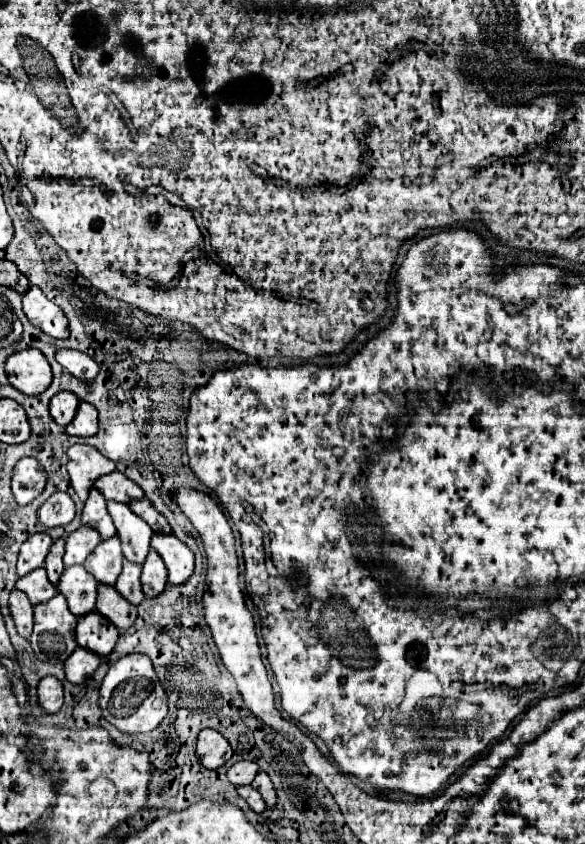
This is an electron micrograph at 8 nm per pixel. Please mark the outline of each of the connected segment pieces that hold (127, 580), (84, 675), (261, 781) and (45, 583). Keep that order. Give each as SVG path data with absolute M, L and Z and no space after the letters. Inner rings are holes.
M124 560L124 568L118 576L116 590L122 592L122 596L128 598L136 606L144 600L144 592L142 592L142 586L140 586L140 566L138 564L134 564L130 560Z
M78 646L64 662L66 680L72 684L84 684L96 672L98 666L100 666L100 656L96 652L90 652Z
M258 772L256 778L254 778L254 782L252 782L252 786L262 794L262 798L264 798L264 802L266 802L268 808L276 806L276 790L274 790L272 780L270 780L270 776L266 772Z
M38 568L38 570L34 570L34 572L30 572L30 574L22 576L22 578L18 578L16 588L22 590L22 592L26 592L28 598L30 598L30 602L34 606L42 604L42 602L48 602L58 592L56 586L50 584L44 568Z

